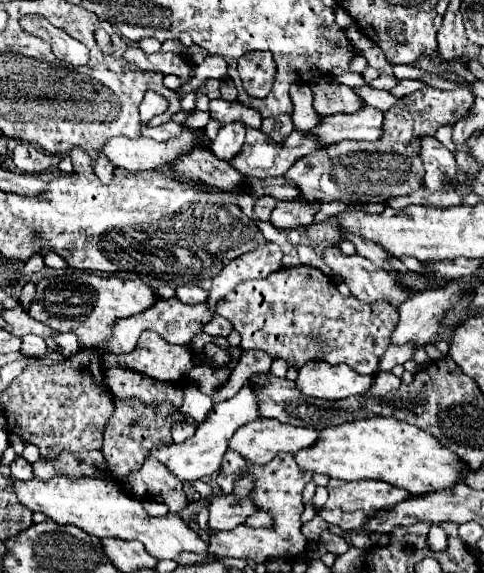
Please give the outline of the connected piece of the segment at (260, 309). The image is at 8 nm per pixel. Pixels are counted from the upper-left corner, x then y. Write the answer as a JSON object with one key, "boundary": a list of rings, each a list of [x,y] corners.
{"boundary":[[[306,265],[282,267],[260,281],[240,283],[234,291],[216,303],[216,313],[228,319],[242,335],[242,349],[258,349],[270,357],[282,357],[290,365],[302,367],[306,361],[328,361],[330,365],[346,363],[356,373],[372,375],[378,371],[380,357],[392,343],[392,331],[398,325],[398,311],[390,303],[358,303],[354,297],[342,297],[332,279],[322,271]]]}

